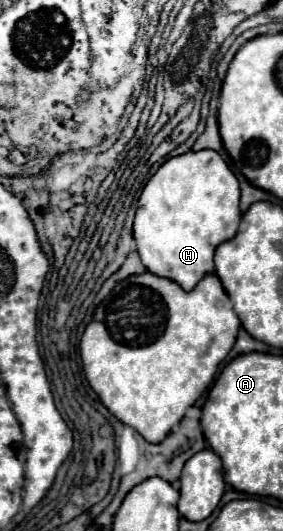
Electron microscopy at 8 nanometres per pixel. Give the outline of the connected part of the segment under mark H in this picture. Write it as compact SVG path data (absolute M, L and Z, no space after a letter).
M187 151L185 155L167 159L157 173L147 181L133 223L133 239L141 263L145 269L157 277L171 279L179 283L185 291L191 291L205 275L213 273L213 253L215 249L233 239L242 217L239 209L239 183L219 153L213 151Z

